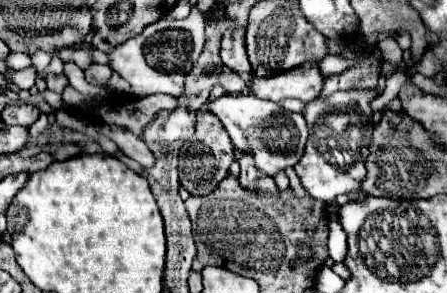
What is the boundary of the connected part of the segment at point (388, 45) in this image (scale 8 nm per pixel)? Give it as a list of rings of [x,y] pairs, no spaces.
[[[394,37],[382,39],[382,41],[378,43],[378,49],[382,49],[384,59],[388,59],[392,67],[396,67],[396,65],[402,61],[402,49],[398,47],[398,43],[396,43],[396,39],[394,39]]]

